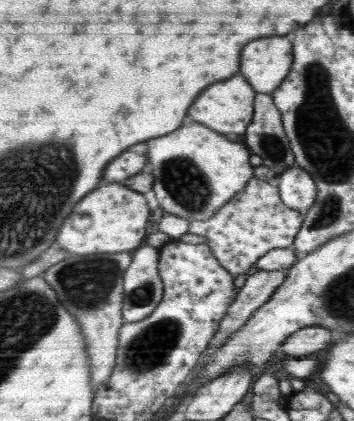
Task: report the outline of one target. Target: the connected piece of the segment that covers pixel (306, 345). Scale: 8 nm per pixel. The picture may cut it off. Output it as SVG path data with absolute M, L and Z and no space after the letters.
M308 326L301 330L295 331L282 342L280 352L291 356L291 358L305 358L324 349L330 341L332 334L330 329L320 326Z

